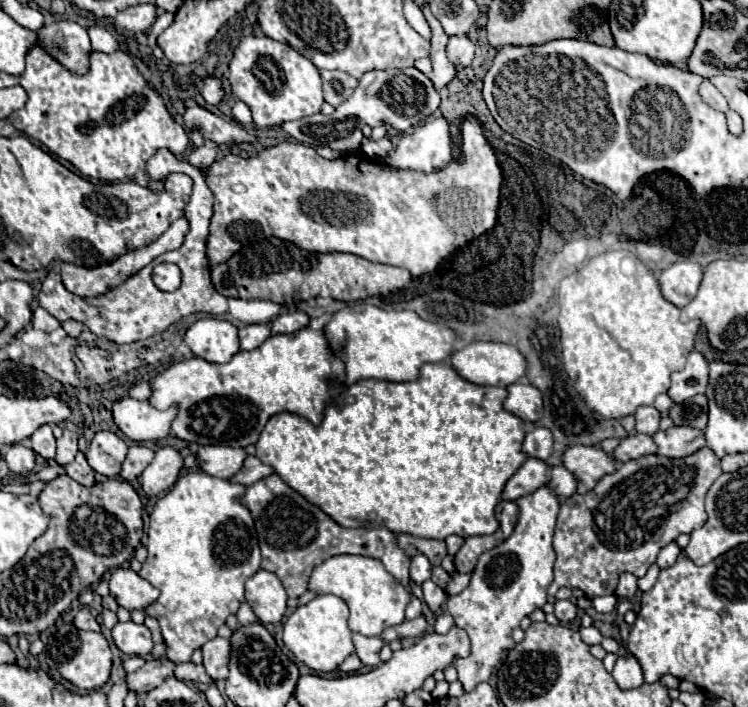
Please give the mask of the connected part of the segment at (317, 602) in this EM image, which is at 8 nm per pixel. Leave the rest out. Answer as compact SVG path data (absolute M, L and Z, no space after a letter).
M317 596L311 602L299 606L285 622L283 630L283 644L309 668L315 672L333 672L349 654L355 652L353 642L351 642L351 630L347 628L347 618L349 618L349 608L347 604L333 596Z

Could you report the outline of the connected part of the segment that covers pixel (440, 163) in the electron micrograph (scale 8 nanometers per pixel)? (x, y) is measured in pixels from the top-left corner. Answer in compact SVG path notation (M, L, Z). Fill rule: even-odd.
M433 118L413 132L401 134L393 154L381 160L385 168L413 168L421 172L441 170L449 162L449 124L445 118Z

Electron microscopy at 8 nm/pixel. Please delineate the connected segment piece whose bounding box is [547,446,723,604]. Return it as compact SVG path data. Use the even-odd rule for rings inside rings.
M707 446L685 458L665 458L661 454L649 454L637 458L637 462L625 462L617 472L607 474L593 488L593 494L573 494L561 502L557 528L553 536L553 548L557 552L555 578L547 590L547 602L555 602L555 594L561 586L581 588L587 598L615 592L617 578L623 572L631 572L637 578L645 576L655 562L655 552L673 542L679 534L691 534L707 520L705 494L721 474L721 460Z

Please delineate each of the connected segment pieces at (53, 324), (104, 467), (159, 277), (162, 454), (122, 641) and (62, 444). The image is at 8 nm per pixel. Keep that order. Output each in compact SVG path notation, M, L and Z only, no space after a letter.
M35 306L35 310L33 310L33 328L51 332L51 330L57 330L59 326L61 326L59 320L55 320L47 310L43 310L41 306Z
M97 432L85 452L89 466L107 478L117 478L127 456L127 444L113 432Z
M157 264L153 268L153 282L159 290L177 290L181 284L181 270L175 264Z
M163 446L155 452L153 462L141 474L141 488L147 492L147 496L159 496L177 482L181 470L181 454L171 446Z
M117 622L111 632L117 648L127 656L147 656L153 650L151 632L145 624Z
M65 430L63 436L57 440L57 456L55 456L55 460L61 466L65 466L65 464L75 460L77 452L79 452L79 448L77 448L77 434Z

